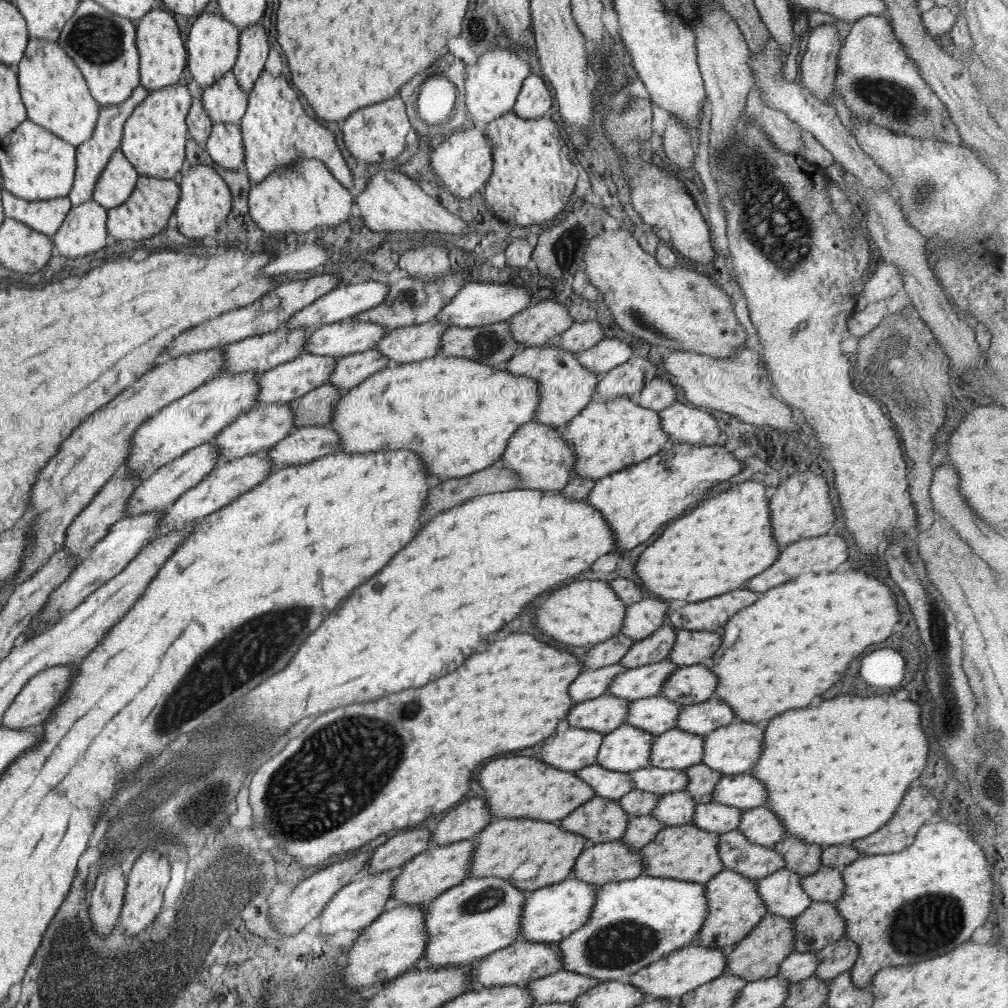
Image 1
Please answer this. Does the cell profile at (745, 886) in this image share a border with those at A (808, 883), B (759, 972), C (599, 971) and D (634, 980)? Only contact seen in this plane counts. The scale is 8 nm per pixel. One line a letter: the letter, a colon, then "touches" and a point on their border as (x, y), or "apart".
A: apart
B: touches (747, 933)
C: touches (704, 916)
D: touches (709, 947)

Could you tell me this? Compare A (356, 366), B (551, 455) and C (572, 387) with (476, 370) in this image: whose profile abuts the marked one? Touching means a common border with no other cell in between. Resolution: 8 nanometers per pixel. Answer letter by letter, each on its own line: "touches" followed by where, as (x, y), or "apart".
A: touches (367, 376)
B: touches (509, 438)
C: touches (532, 379)

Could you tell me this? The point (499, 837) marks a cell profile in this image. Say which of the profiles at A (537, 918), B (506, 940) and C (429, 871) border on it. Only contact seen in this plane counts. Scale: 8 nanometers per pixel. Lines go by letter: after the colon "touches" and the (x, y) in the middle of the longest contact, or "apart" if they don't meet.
A: touches (549, 884)
B: touches (500, 879)
C: touches (470, 856)

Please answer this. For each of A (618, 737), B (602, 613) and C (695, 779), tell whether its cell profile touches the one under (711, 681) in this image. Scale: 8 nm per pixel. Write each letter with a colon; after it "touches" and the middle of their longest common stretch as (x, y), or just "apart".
A: apart
B: apart
C: apart

